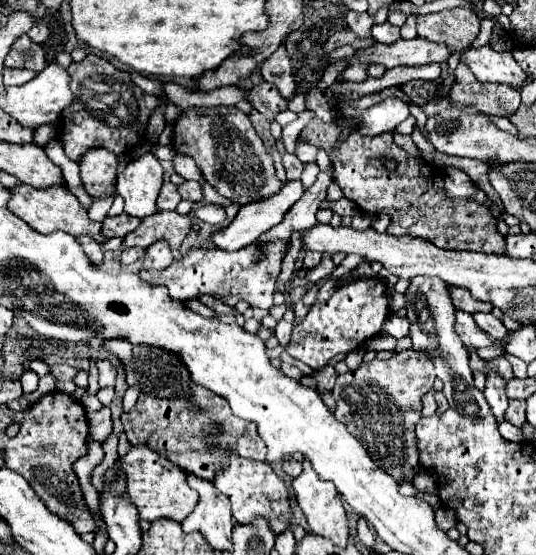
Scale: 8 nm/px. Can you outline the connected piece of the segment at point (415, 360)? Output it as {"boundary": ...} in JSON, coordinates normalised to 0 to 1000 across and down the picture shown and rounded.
{"boundary":[[[771,627],[737,634],[726,649],[677,652],[662,670],[629,677],[621,717],[629,724],[625,753],[640,760],[685,818],[715,843],[741,872],[774,861],[774,836],[782,836],[774,764],[785,757],[785,717],[808,699],[812,667],[797,634],[771,634]]]}

